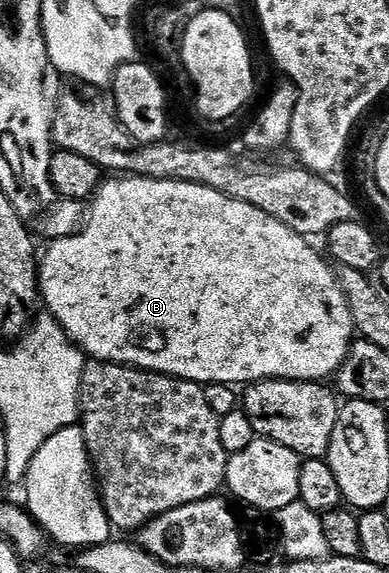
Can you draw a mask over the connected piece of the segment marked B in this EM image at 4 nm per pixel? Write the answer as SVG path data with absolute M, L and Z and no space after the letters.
M122 175L118 181L109 181L109 179L101 182L100 188L92 201L92 212L89 214L89 224L95 225L98 230L94 233L94 245L98 249L110 249L114 245L114 241L118 244L118 261L77 261L76 258L70 257L70 253L66 249L50 249L46 253L46 258L41 258L40 268L38 270L38 287L40 290L41 300L47 305L49 314L60 323L62 330L70 336L71 341L86 354L87 358L95 361L111 361L117 365L130 365L134 369L147 369L153 373L163 373L169 377L179 377L185 381L195 381L197 385L232 385L235 387L245 387L256 381L317 381L325 382L325 377L333 378L337 374L339 367L344 363L344 359L350 354L350 347L356 337L354 327L354 316L350 310L350 304L346 298L346 293L342 289L341 280L332 270L326 266L327 258L317 253L313 249L311 242L307 238L301 237L296 231L292 231L284 223L280 223L272 215L268 215L264 211L260 211L256 207L252 207L243 201L232 199L228 195L224 195L215 189L209 189L203 185L196 183L188 183L187 181L161 181L160 179L152 179L145 175Z

